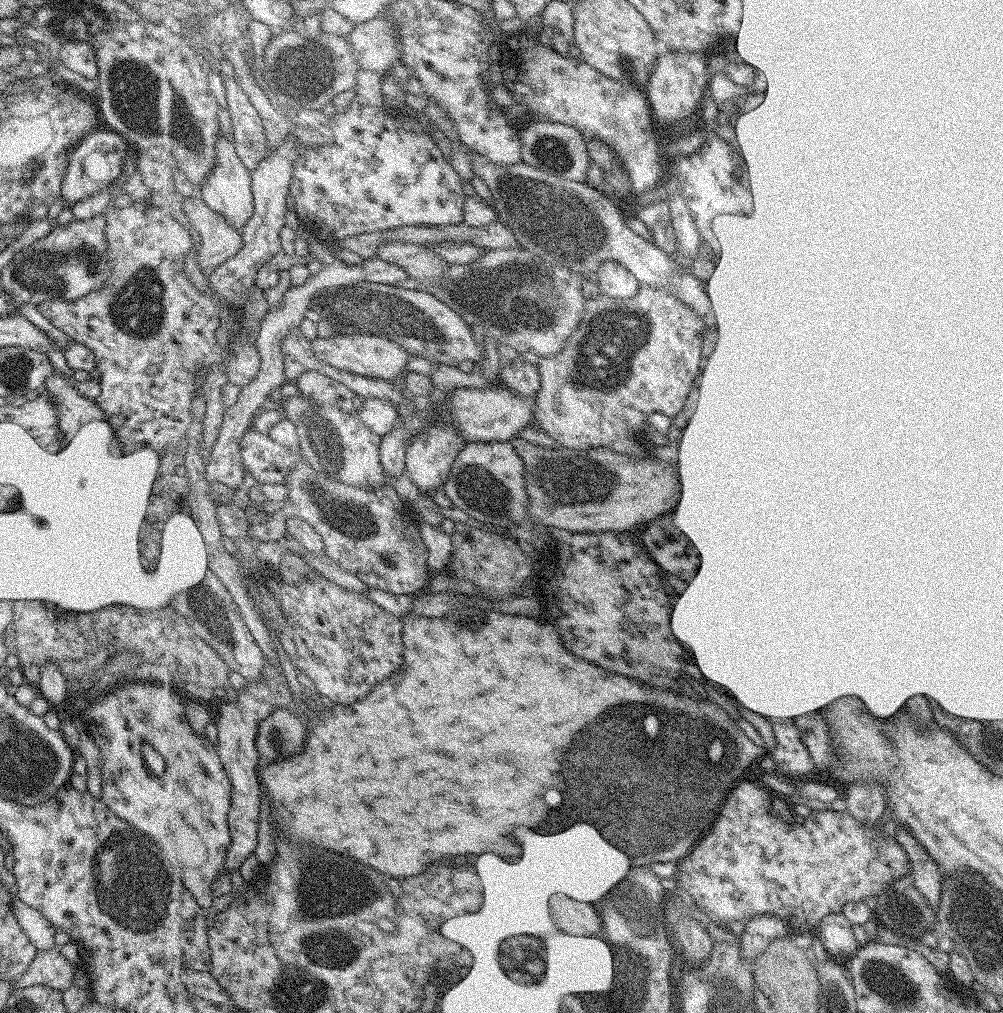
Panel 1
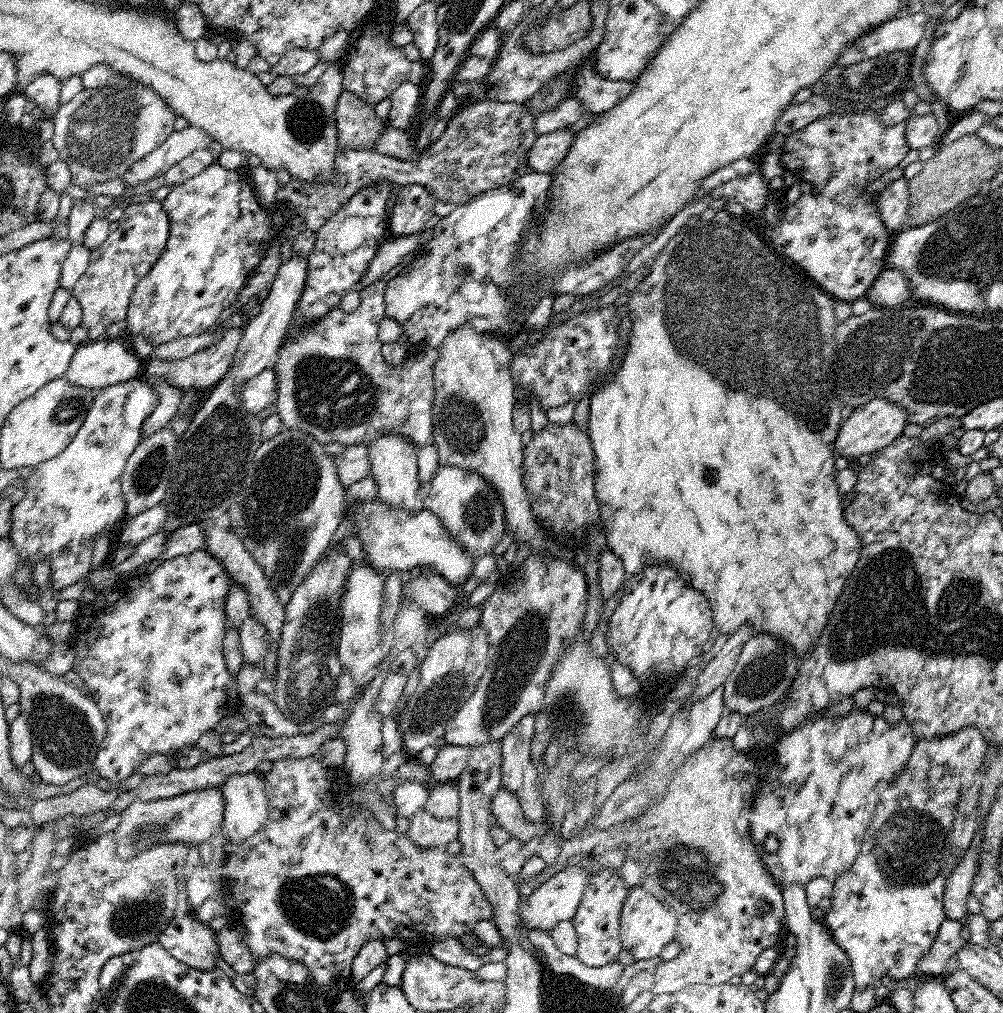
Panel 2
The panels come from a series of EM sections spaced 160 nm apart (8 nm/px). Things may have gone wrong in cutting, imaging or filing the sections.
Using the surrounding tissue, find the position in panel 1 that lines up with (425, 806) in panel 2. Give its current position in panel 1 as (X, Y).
(217, 406)

